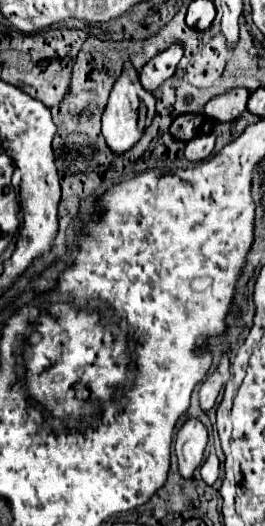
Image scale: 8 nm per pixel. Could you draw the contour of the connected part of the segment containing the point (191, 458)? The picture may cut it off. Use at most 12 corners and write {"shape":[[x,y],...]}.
{"shape":[[186,418],[176,434],[178,468],[184,478],[200,466],[208,430]]}

